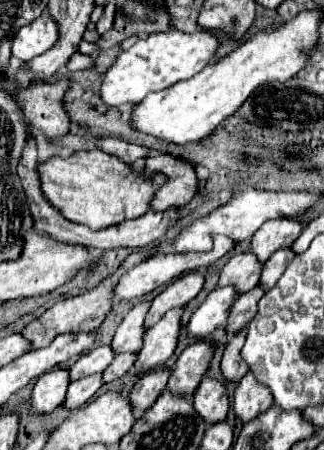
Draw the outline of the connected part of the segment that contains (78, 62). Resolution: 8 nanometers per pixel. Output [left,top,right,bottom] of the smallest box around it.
[66,52,94,72]

